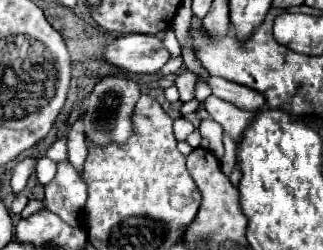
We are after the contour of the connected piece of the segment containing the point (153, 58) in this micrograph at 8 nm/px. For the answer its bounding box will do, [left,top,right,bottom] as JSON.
[104,34,170,74]

